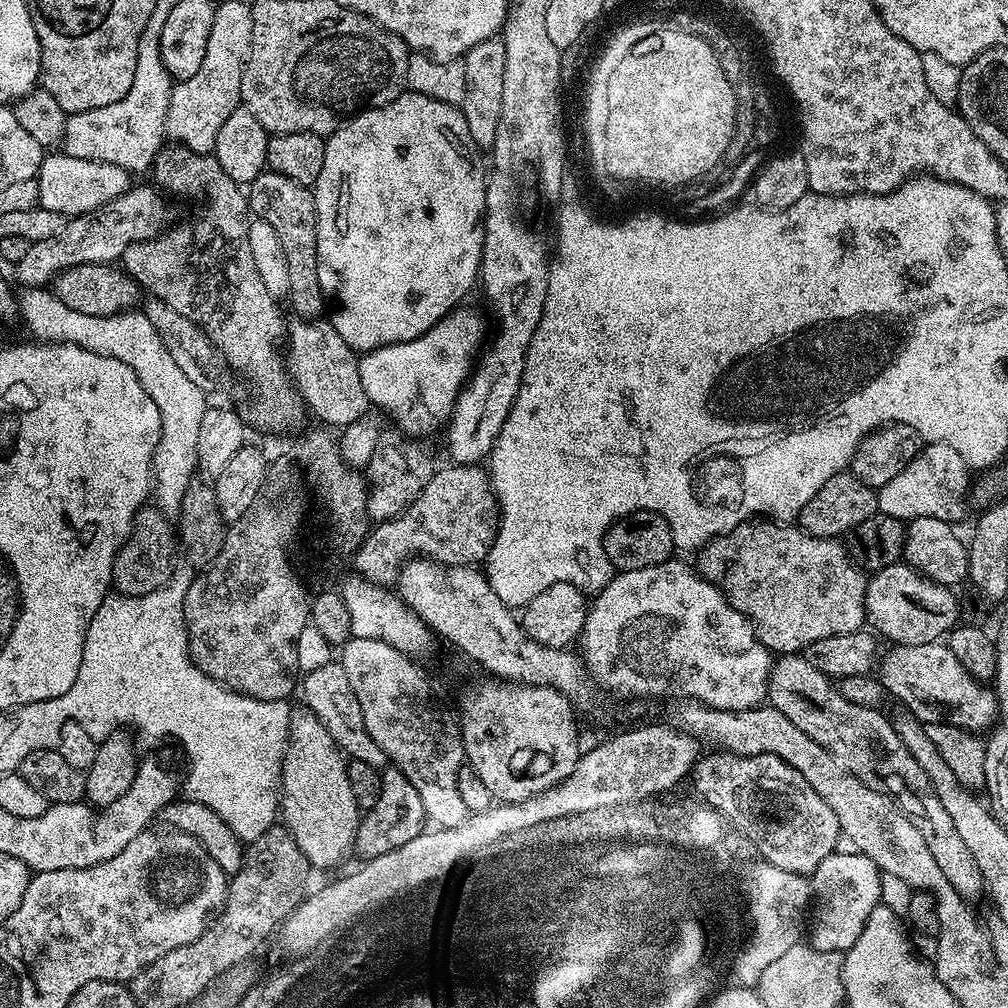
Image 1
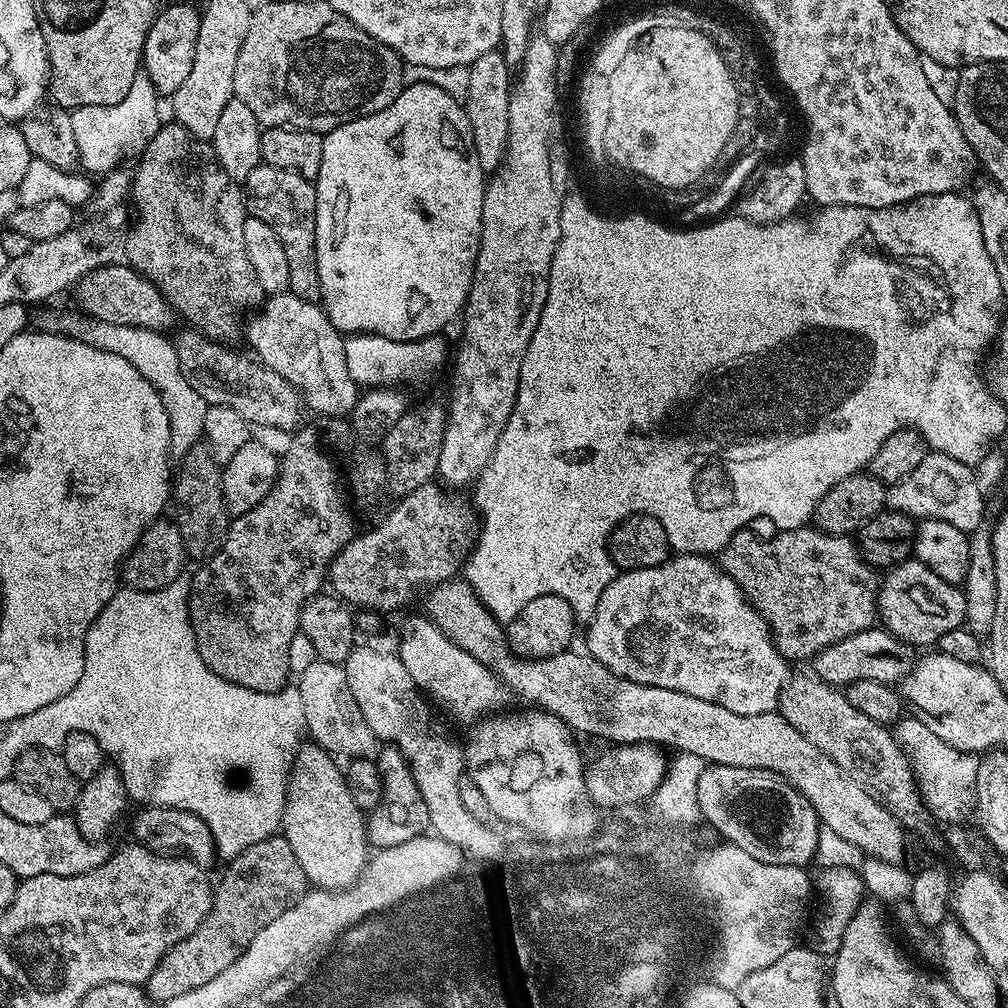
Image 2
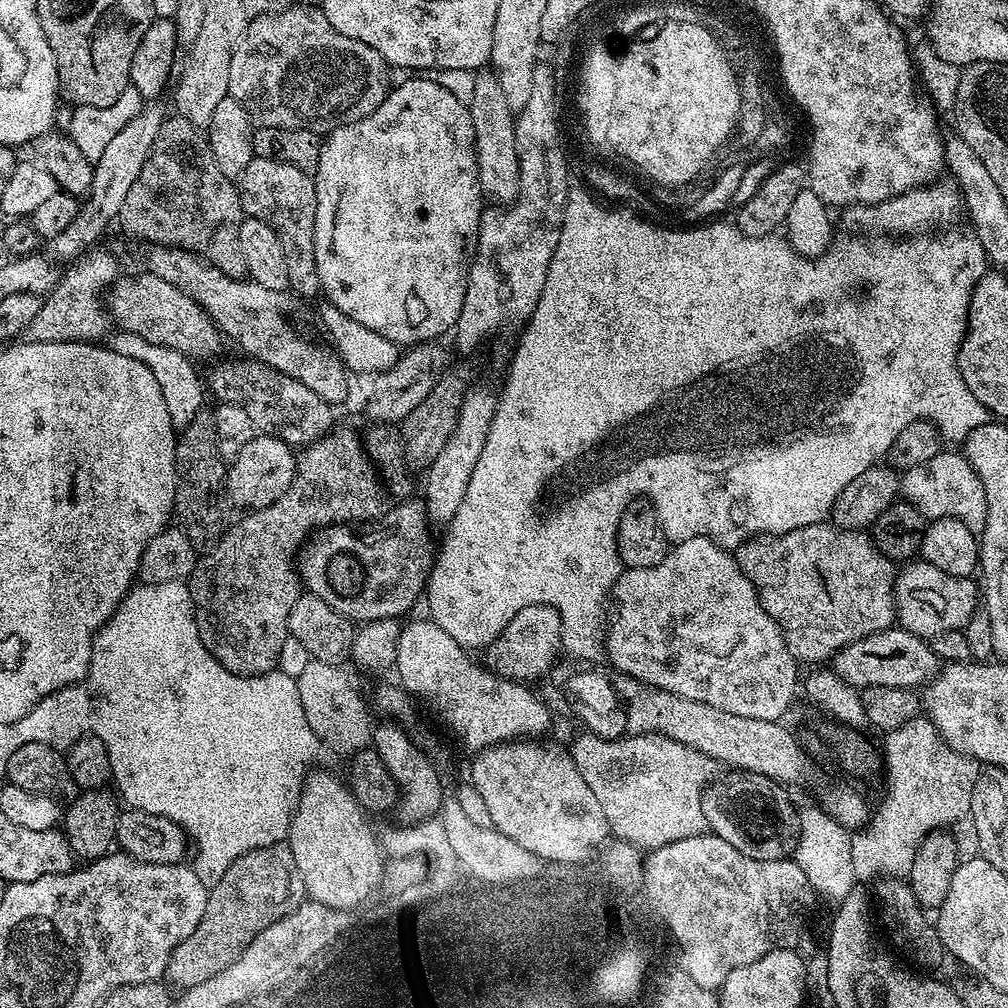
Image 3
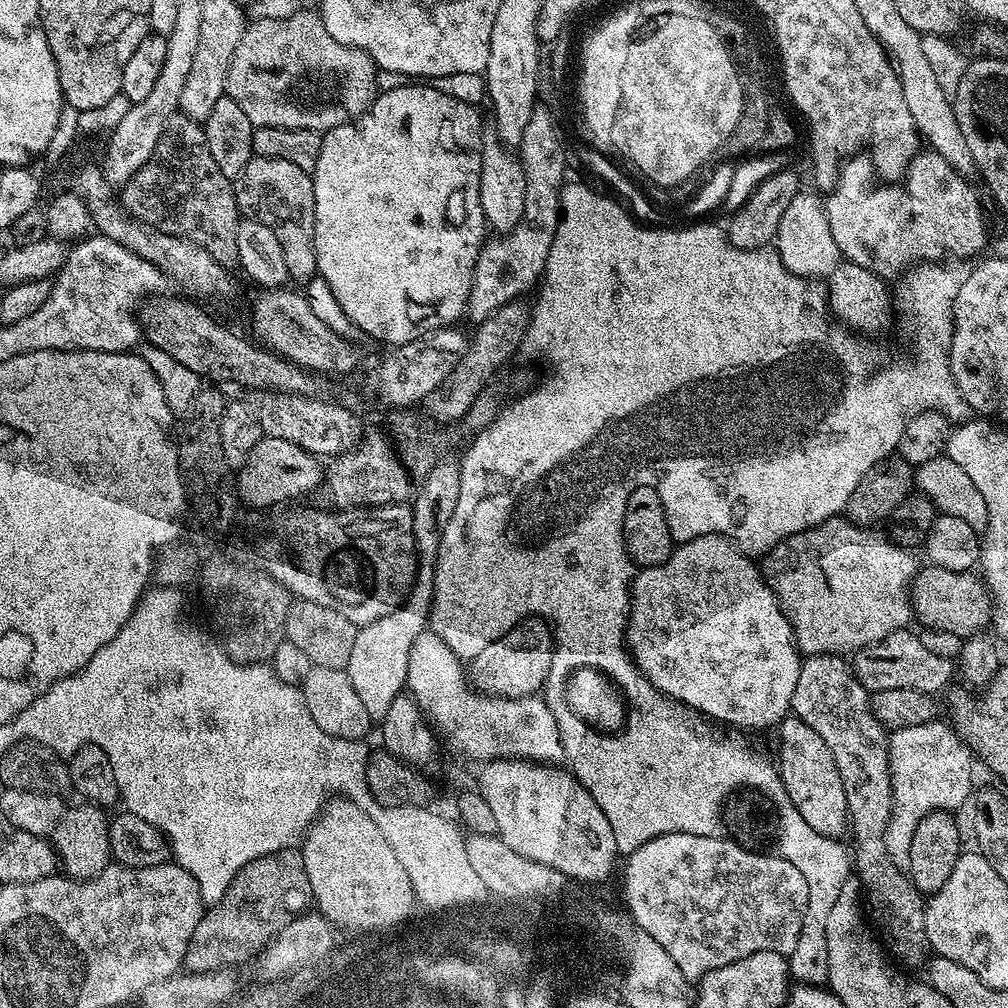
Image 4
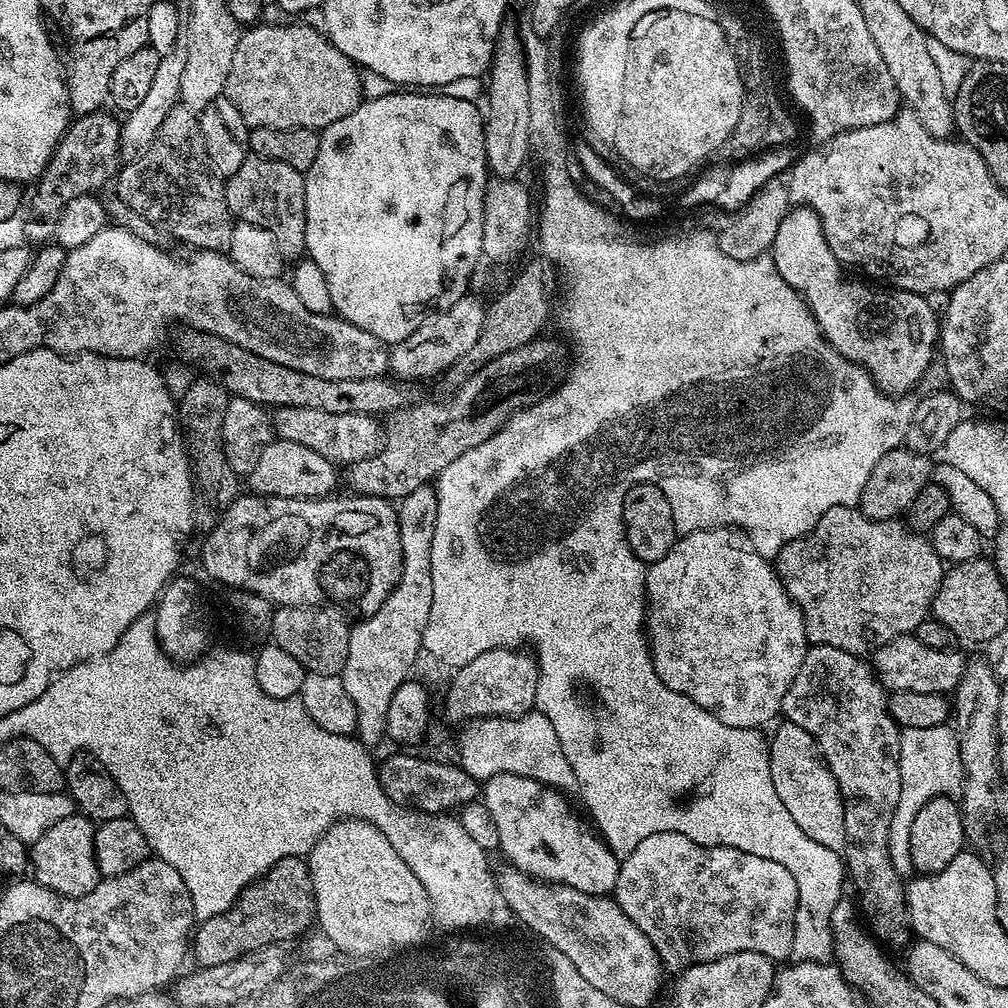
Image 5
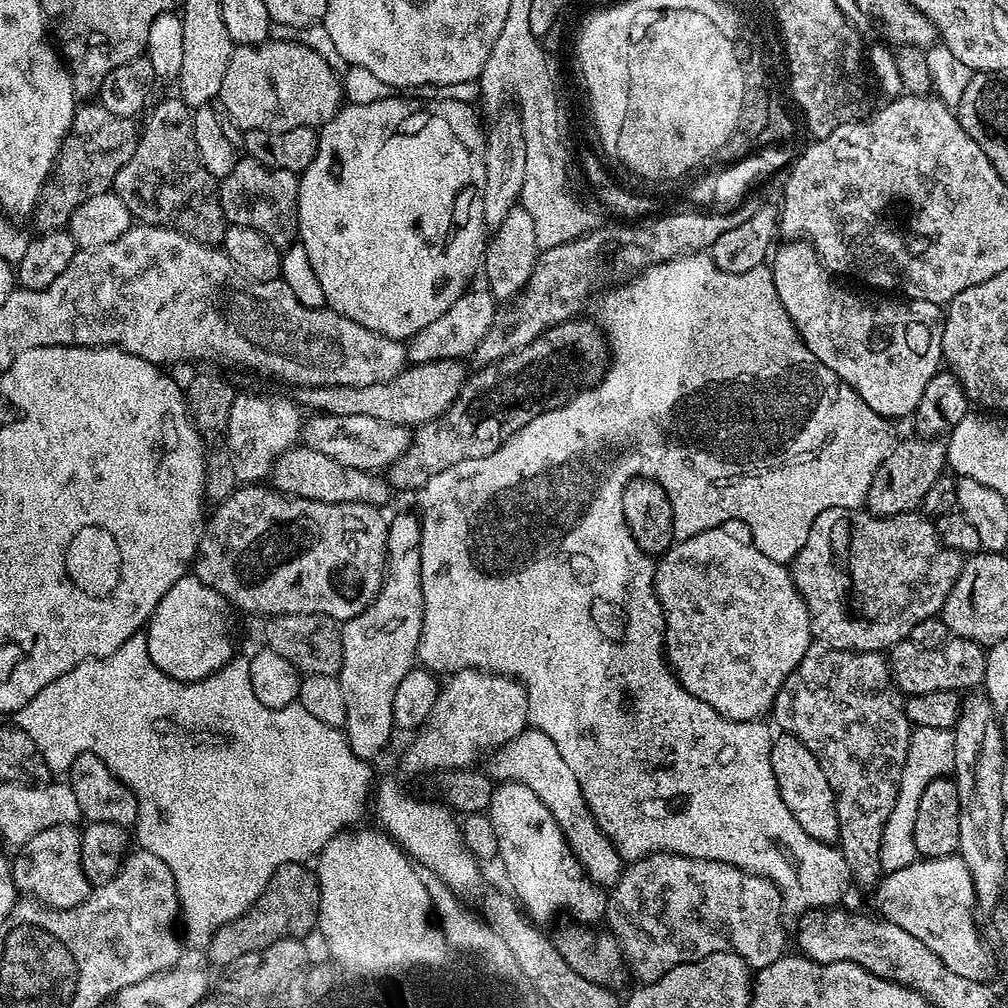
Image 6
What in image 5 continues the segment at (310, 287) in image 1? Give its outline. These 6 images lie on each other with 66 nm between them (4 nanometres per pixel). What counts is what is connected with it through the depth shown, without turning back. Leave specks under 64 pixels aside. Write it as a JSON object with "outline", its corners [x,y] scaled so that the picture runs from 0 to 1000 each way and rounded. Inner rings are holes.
{"outline":[[[247,154],[232,174],[222,179],[224,204],[237,220],[248,220],[268,228],[276,240],[276,252],[283,260],[293,260],[304,250],[303,172],[284,165],[284,161]]]}

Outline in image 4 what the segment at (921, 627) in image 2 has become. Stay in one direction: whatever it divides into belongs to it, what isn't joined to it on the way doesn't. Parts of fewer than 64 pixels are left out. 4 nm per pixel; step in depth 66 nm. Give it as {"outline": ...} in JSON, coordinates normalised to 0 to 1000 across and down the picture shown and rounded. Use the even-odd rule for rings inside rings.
{"outline":[[[920,563],[910,566],[905,577],[903,594],[908,614],[914,615],[918,624],[945,627],[953,633],[975,628],[984,618],[984,590],[976,575],[967,566],[947,567]]]}

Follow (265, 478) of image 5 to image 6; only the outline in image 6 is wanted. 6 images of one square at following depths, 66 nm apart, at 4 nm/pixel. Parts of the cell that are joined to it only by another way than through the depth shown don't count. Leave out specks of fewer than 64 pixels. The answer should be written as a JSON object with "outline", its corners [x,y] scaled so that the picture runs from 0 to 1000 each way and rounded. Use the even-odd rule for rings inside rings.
{"outline":[[[301,442],[288,444],[274,455],[268,469],[268,478],[274,487],[283,491],[298,492],[304,496],[328,500],[355,497],[377,504],[384,498],[385,488],[387,489],[387,481],[378,471],[351,466],[350,463],[341,463],[333,455]]]}

